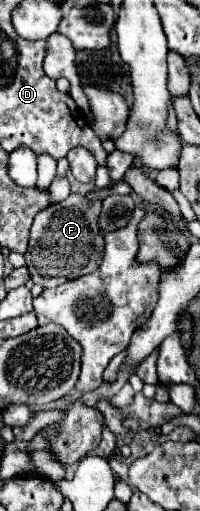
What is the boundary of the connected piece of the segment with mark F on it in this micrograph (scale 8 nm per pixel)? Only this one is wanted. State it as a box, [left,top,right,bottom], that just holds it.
[25,195,103,287]

